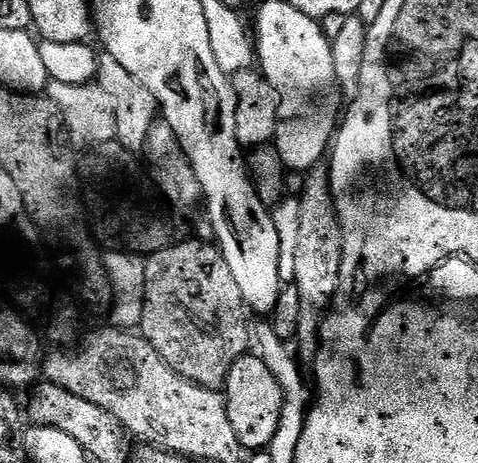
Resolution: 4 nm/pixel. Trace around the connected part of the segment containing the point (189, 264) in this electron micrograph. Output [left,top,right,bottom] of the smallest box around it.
[139,241,250,391]

